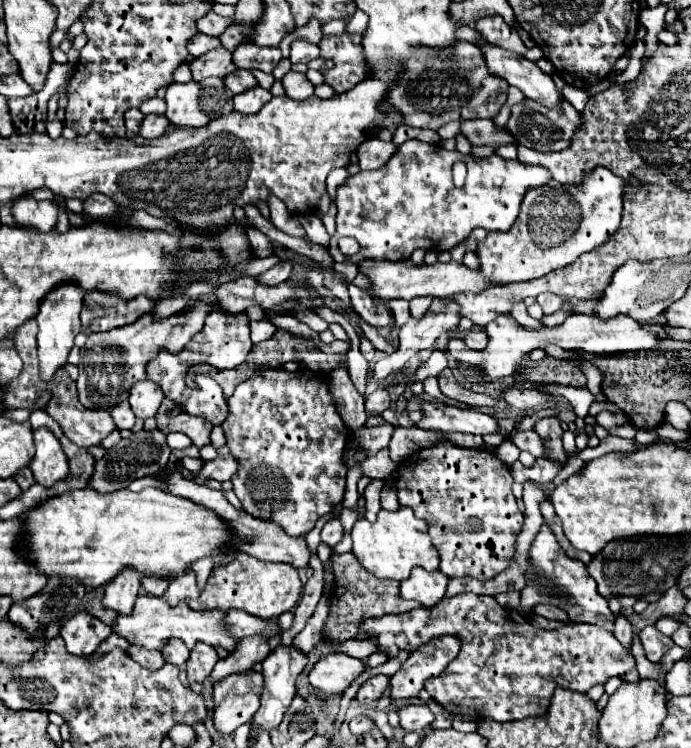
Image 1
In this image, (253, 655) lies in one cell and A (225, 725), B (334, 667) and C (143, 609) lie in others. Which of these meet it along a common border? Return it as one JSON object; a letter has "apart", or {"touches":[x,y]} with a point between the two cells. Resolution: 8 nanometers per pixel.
{"A":{"touches":[229,675]},"B":"apart","C":{"touches":[235,647]}}

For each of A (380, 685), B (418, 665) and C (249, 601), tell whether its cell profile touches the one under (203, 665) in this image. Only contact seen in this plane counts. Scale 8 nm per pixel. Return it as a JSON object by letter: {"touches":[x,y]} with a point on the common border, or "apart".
{"A":"apart","B":"apart","C":"apart"}

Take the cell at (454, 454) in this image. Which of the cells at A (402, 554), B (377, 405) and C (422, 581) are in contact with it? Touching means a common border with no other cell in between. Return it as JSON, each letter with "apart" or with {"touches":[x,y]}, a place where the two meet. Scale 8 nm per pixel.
{"A":{"touches":[428,533]},"B":"apart","C":{"touches":[445,574]}}

